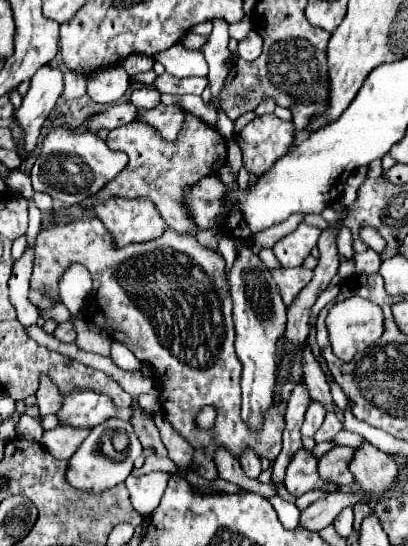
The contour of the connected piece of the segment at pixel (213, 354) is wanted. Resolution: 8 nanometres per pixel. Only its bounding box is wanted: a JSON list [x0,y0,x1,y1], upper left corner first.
[30,217,284,479]

